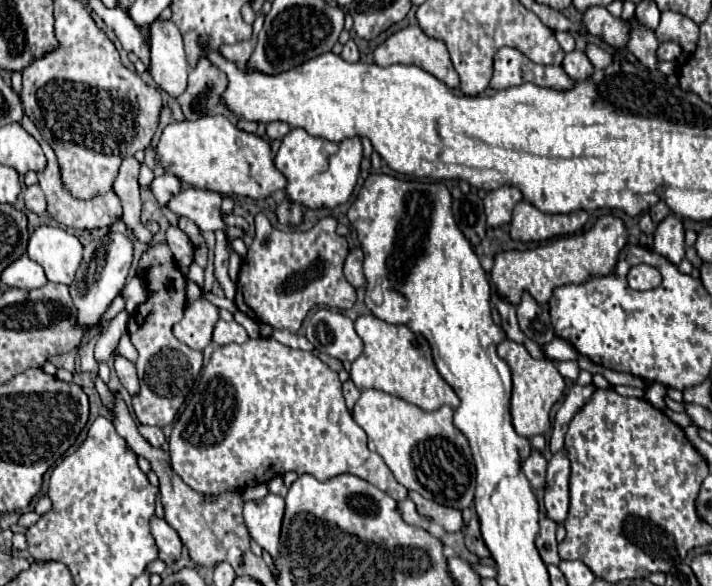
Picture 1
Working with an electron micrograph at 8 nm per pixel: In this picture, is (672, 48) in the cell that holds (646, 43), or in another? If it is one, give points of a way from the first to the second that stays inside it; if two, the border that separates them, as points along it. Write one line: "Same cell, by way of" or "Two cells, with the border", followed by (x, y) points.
Two cells, with the border (659, 43), (659, 47), (657, 50), (658, 61), (678, 61)

